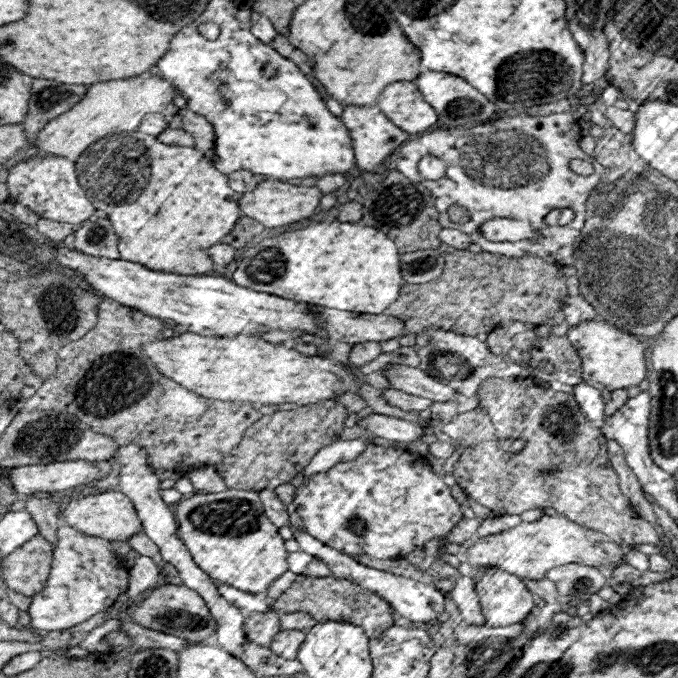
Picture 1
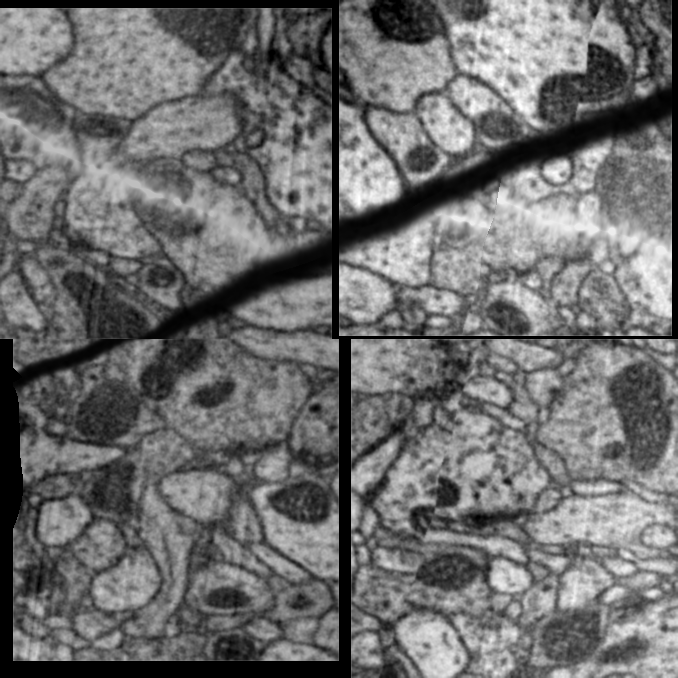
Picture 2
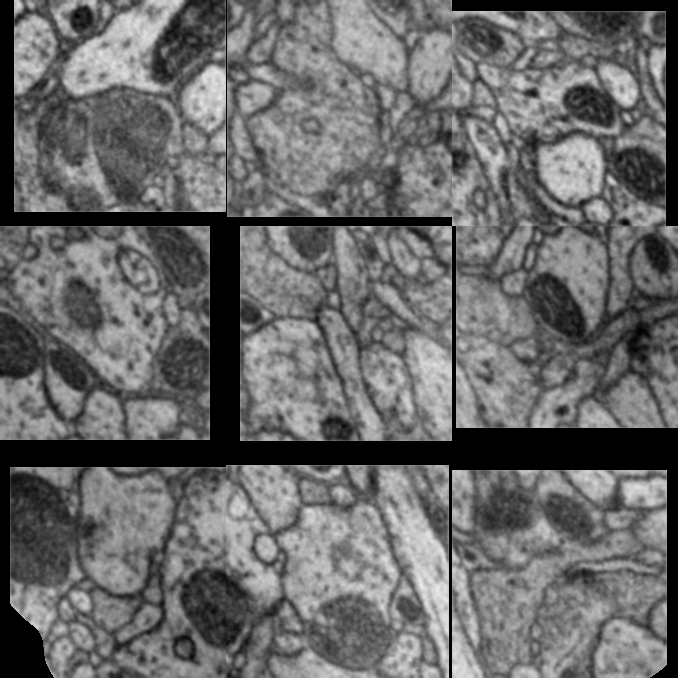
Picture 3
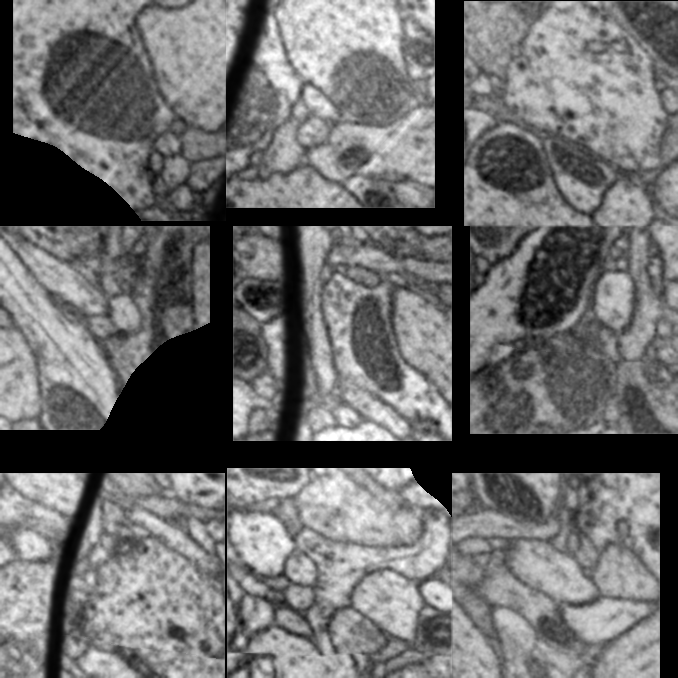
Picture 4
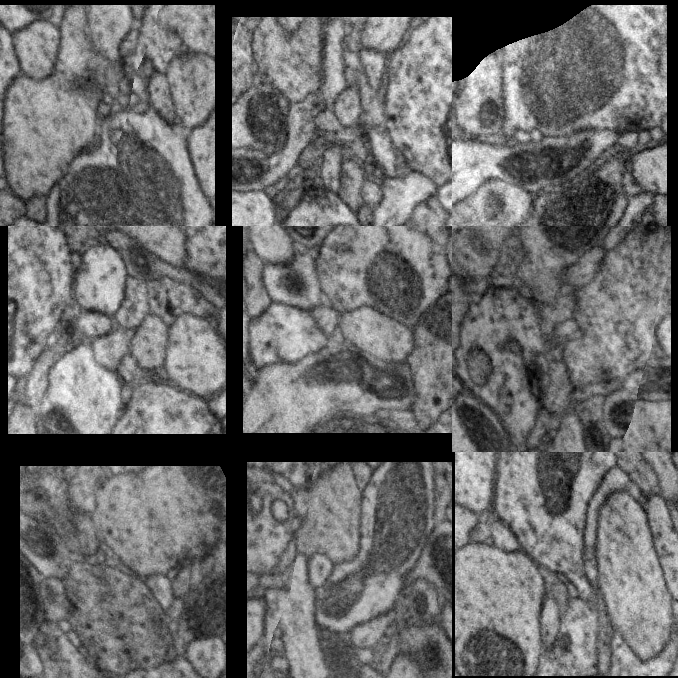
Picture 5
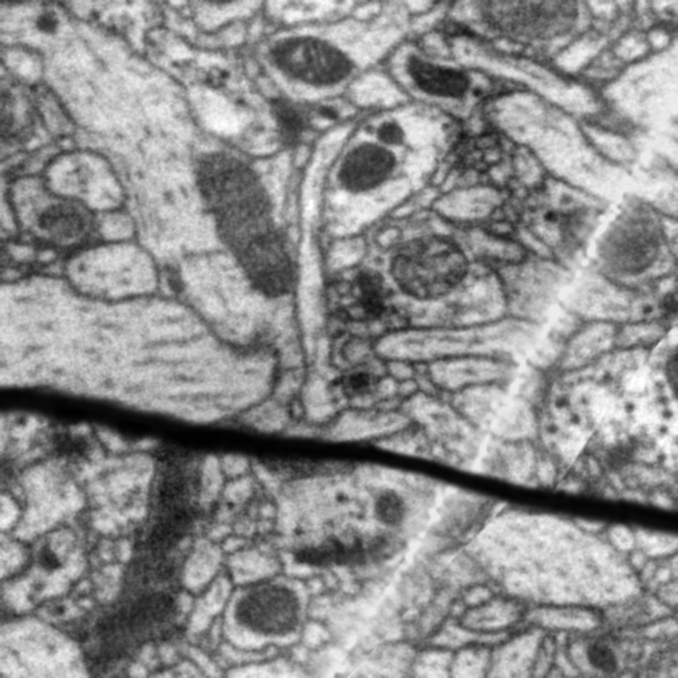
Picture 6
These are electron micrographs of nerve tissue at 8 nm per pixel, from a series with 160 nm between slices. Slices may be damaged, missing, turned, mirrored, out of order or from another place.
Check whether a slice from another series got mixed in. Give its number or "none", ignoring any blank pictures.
6

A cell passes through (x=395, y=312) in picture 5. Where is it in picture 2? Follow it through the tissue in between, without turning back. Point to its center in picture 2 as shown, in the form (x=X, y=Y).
(x=128, y=586)

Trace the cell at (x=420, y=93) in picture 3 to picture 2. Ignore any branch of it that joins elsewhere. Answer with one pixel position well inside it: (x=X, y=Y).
(x=578, y=587)

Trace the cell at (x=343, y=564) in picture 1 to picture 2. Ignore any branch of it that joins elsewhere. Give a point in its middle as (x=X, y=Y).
(x=502, y=577)

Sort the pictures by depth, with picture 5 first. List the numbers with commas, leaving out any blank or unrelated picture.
5, 4, 3, 1, 2

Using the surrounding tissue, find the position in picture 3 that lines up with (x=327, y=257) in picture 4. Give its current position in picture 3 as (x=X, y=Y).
(x=374, y=313)

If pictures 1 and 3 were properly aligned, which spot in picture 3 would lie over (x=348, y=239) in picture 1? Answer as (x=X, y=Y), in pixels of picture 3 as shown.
(x=268, y=382)

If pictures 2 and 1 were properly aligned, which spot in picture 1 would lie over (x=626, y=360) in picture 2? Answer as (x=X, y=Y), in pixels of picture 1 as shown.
(x=557, y=401)

